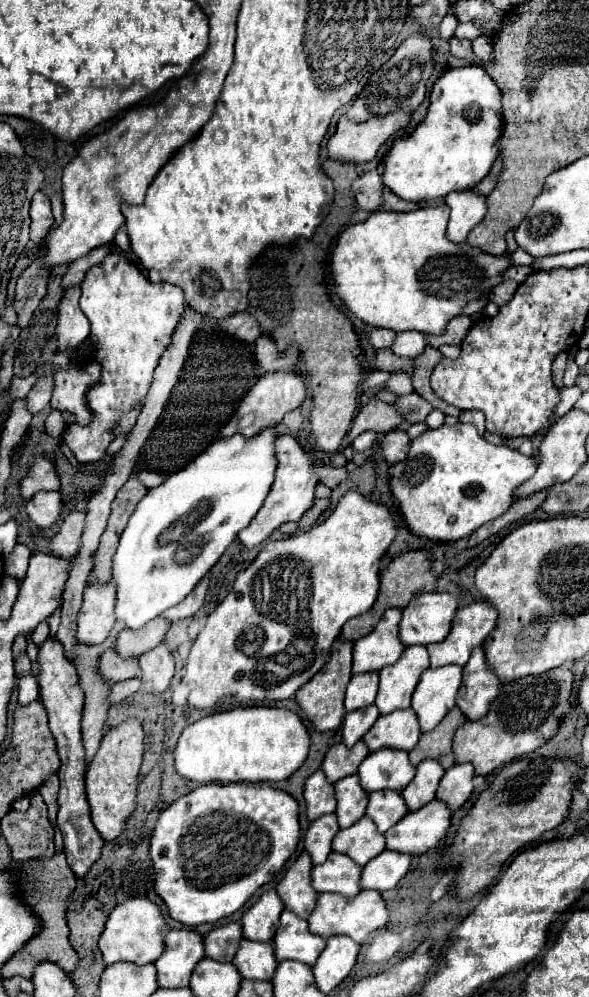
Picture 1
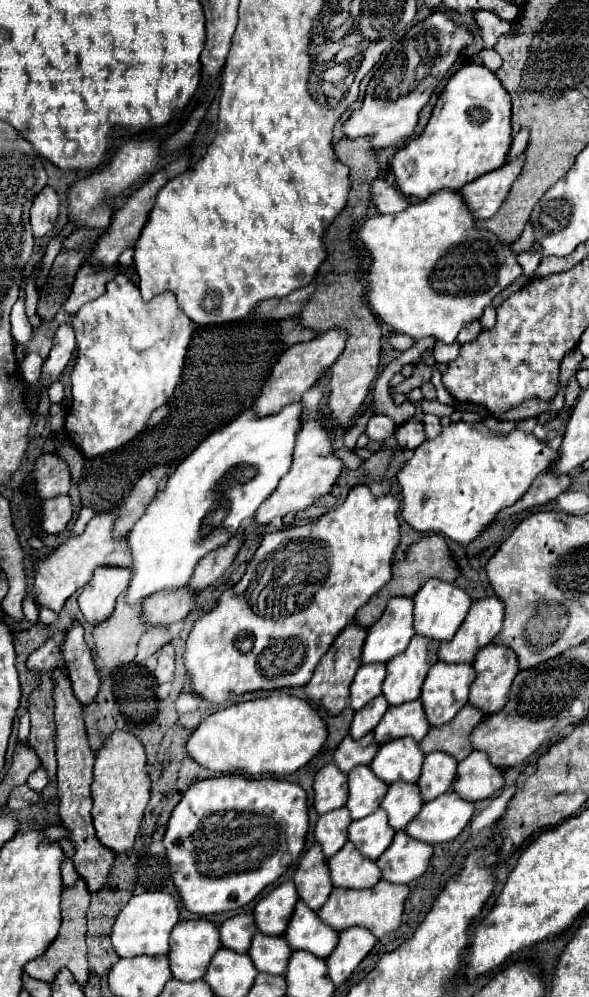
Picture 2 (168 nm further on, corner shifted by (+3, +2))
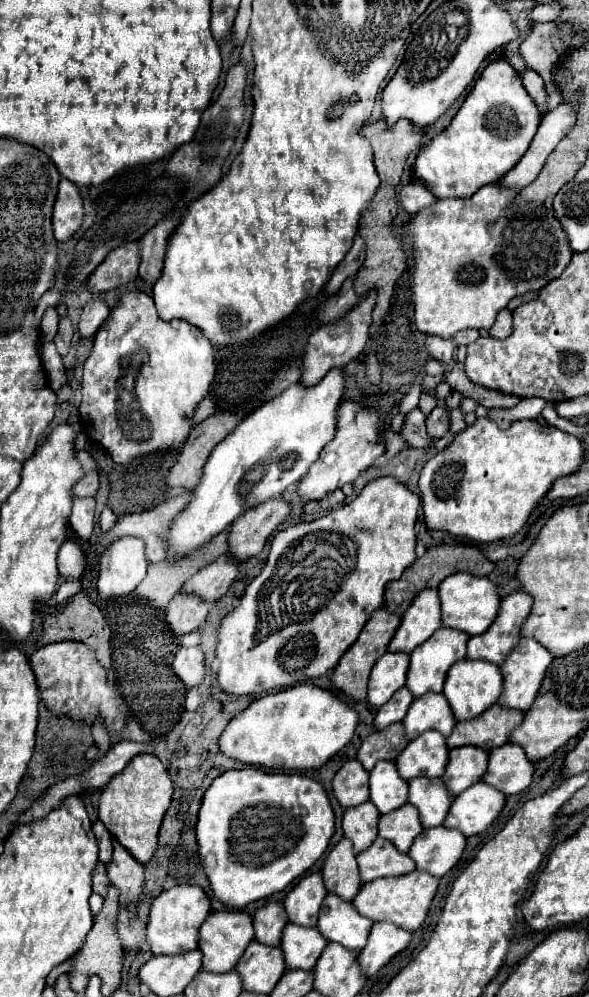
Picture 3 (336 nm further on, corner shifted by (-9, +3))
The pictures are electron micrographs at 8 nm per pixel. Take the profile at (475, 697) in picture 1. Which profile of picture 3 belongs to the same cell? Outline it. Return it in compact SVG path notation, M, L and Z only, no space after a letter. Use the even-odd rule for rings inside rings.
M533 639L521 641L509 655L509 661L501 665L503 695L499 697L499 703L529 711L551 661L553 655L541 643Z

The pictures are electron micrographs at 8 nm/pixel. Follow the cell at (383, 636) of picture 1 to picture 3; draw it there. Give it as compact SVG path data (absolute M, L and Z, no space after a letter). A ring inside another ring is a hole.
M423 589L405 611L389 651L411 653L441 627L441 601L437 589Z

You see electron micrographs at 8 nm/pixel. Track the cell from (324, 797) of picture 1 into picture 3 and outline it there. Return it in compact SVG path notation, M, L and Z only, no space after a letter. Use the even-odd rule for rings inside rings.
M359 759L347 761L347 763L337 771L337 775L335 775L335 779L333 779L333 793L335 793L337 801L341 803L341 807L345 807L345 809L369 801L369 771L363 769L363 765L361 765Z

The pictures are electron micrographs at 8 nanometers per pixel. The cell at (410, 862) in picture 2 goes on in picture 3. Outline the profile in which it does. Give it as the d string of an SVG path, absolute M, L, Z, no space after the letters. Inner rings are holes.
M433 827L423 829L413 841L409 855L415 859L419 871L443 877L461 859L467 837L457 829Z

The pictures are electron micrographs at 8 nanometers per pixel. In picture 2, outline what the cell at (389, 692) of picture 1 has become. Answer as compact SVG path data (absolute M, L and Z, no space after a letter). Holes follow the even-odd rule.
M413 636L405 654L387 662L383 696L389 706L417 700L429 668L437 662L437 640Z

